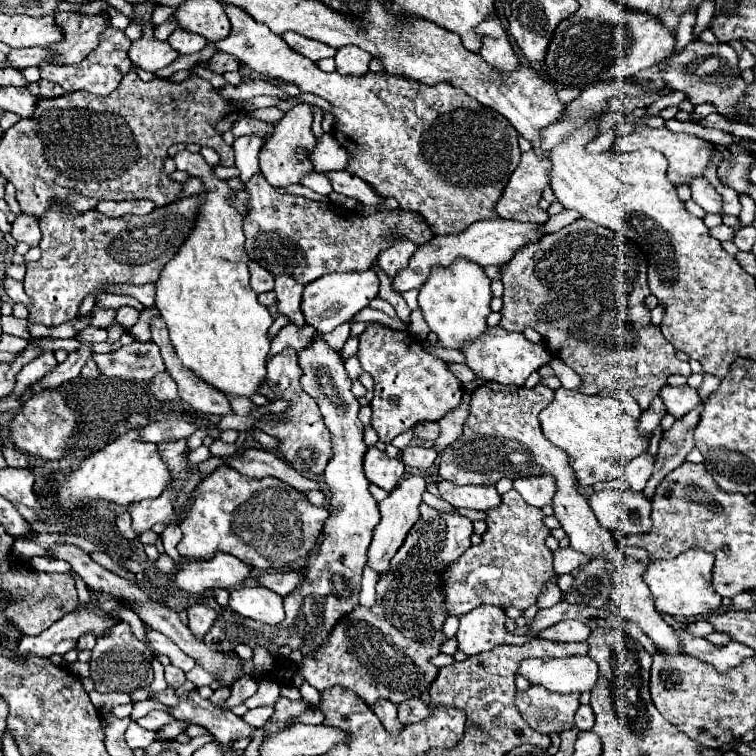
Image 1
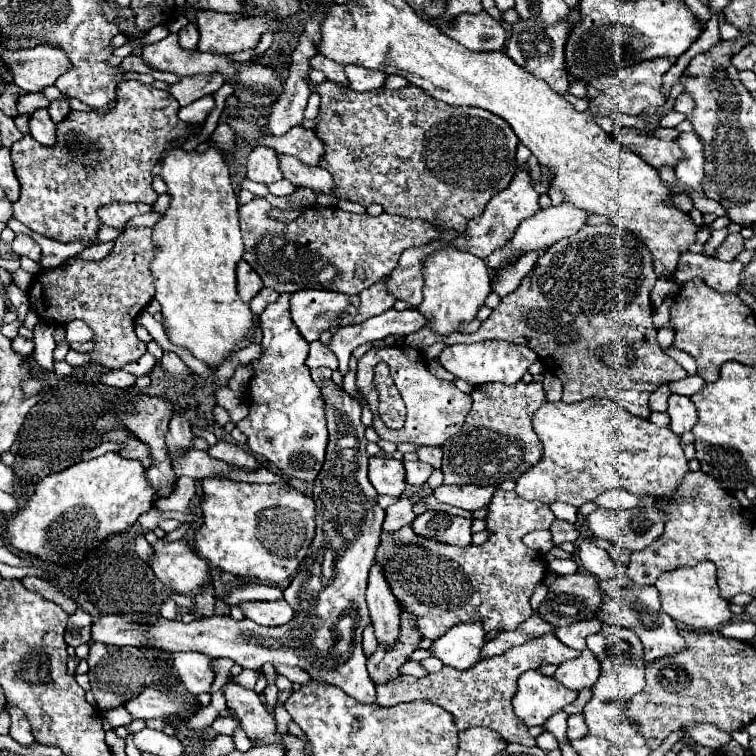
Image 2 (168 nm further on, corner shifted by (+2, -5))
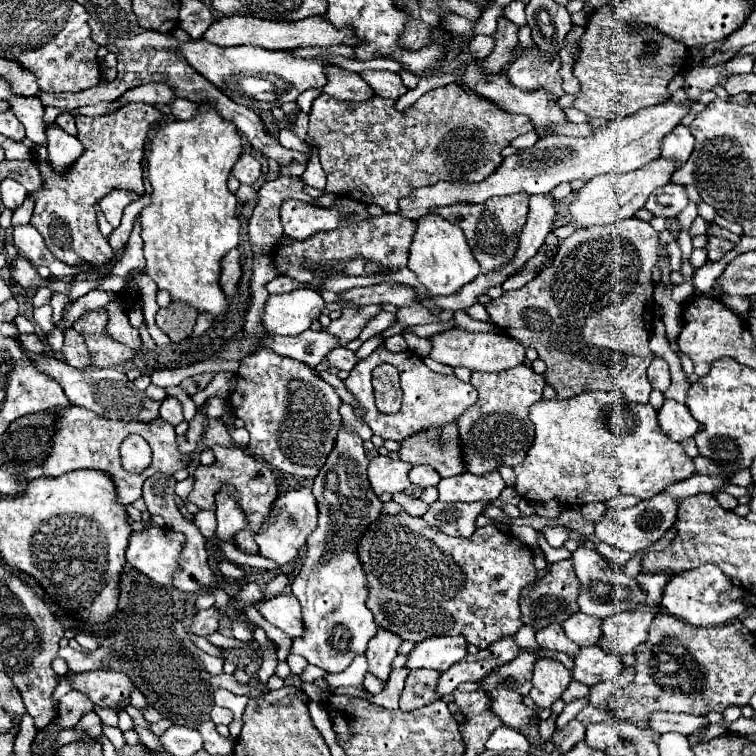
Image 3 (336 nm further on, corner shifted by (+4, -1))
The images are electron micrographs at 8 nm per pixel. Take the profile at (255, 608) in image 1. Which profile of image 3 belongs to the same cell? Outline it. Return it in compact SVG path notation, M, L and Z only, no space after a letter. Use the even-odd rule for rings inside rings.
M279 594L273 596L261 604L257 604L257 610L261 616L277 626L279 630L287 632L291 638L303 636L303 616L301 616L301 604L295 594Z

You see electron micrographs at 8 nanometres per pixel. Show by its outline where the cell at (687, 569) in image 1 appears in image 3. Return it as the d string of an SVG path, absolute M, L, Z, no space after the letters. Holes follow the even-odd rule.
M705 564L695 570L687 570L687 572L673 576L663 592L663 608L669 614L673 614L693 626L727 624L727 622L733 622L739 616L743 616L747 610L743 604L743 588L733 586L731 578L725 576L713 564Z

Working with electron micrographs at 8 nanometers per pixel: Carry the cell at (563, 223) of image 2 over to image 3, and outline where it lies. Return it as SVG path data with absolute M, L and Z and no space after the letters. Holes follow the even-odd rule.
M657 158L651 164L637 168L633 172L627 174L603 174L603 176L595 176L591 178L581 190L577 200L569 206L571 212L571 224L581 224L581 226L595 226L595 224L615 224L619 220L631 218L637 210L643 208L645 200L649 198L649 194L665 184L671 182L671 174L677 170L673 160L667 158Z

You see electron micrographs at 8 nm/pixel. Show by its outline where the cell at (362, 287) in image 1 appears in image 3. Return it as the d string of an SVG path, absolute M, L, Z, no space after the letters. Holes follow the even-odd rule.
M293 290L289 294L269 296L263 308L261 324L265 332L275 336L295 336L305 332L325 308L325 302L315 290Z

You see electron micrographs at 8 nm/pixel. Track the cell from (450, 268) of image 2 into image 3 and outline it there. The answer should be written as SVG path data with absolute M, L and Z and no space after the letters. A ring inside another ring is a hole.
M429 214L417 222L413 244L409 248L409 270L433 296L449 296L473 282L481 268L465 242L463 230L439 214Z

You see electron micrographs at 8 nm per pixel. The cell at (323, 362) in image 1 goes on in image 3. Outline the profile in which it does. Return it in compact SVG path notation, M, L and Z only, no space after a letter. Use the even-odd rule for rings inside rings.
M341 426L335 448L313 482L313 494L319 504L319 526L307 540L305 562L291 584L291 592L301 600L305 620L305 634L293 640L291 652L305 656L309 664L325 672L343 672L355 656L365 652L367 642L377 632L377 624L365 606L365 572L355 556L357 542L369 524L379 518L383 506L369 486L367 464L363 440Z

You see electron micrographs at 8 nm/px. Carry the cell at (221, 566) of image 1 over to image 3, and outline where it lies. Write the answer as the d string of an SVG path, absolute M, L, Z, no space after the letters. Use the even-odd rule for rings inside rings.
M147 526L145 530L131 534L129 546L127 546L127 562L135 570L139 570L147 578L151 578L153 582L163 584L163 586L171 586L171 576L177 570L177 556L179 556L179 552L183 548L183 540L185 540L183 534L171 532L169 528Z

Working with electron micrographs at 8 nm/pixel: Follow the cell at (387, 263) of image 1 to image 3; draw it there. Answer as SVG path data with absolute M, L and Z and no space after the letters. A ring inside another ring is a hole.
M377 304L361 306L361 308L347 306L347 308L343 308L343 316L339 320L331 322L325 330L337 338L337 346L347 346L351 340L355 340L361 334L367 320L379 312L381 312L381 306L377 306Z

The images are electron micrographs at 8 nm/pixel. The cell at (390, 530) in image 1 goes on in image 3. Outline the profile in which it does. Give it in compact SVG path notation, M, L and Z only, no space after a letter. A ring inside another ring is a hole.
M379 628L377 636L369 640L367 644L367 664L369 664L369 672L373 676L377 676L381 682L389 680L391 674L391 662L397 656L401 640L397 636L391 636L391 632L383 632Z

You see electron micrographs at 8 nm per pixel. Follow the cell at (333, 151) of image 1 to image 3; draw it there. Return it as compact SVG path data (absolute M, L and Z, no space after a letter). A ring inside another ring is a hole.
M175 98L175 100L169 104L169 108L171 108L171 114L173 114L175 118L179 118L179 120L189 120L189 118L195 114L197 104L193 104L193 102L189 102L189 100Z

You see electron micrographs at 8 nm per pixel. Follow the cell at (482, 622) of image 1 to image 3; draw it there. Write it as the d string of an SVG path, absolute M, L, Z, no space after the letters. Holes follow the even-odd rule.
M439 636L439 638L427 638L423 642L417 642L411 650L405 668L409 670L447 670L451 664L459 662L467 654L467 642L461 636Z

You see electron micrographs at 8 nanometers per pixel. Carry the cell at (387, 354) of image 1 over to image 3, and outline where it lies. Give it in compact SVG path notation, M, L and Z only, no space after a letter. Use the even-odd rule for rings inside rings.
M379 346L371 356L361 360L349 372L349 378L345 380L345 388L359 402L359 408L363 410L363 422L373 430L373 434L381 436L383 440L395 440L395 442L401 442L407 436L411 436L411 434L415 434L427 426L441 426L445 422L451 422L451 420L459 418L465 412L465 408L469 408L471 404L477 402L477 390L471 388L469 382L461 382L455 374L445 376L445 374L437 374L437 372L429 370L415 352L405 350L405 352L393 354L393 352L387 352L385 346ZM381 362L393 364L401 374L403 404L401 404L401 410L395 414L381 414L373 402L371 370Z

